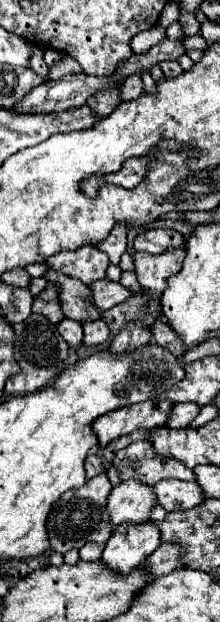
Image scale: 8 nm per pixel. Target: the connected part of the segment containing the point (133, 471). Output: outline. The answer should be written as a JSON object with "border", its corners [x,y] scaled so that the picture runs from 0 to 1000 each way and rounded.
{"border":[[[623,709],[568,722],[541,722],[523,728],[514,751],[532,754],[550,773],[623,770],[659,780],[705,780],[736,770],[868,773],[886,767],[877,757],[805,738],[714,732],[677,709]]]}

